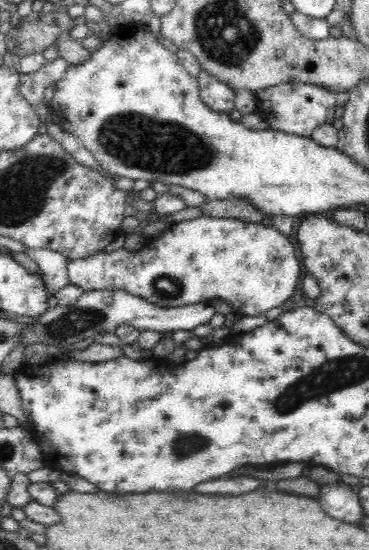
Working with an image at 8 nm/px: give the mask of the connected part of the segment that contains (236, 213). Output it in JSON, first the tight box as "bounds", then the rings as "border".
{"bounds":[198,200,265,223],"border":[[[247,200],[205,201],[198,208],[201,211],[200,216],[208,216],[209,218],[231,218],[251,223],[259,223],[261,218],[265,220],[265,213]]]}

